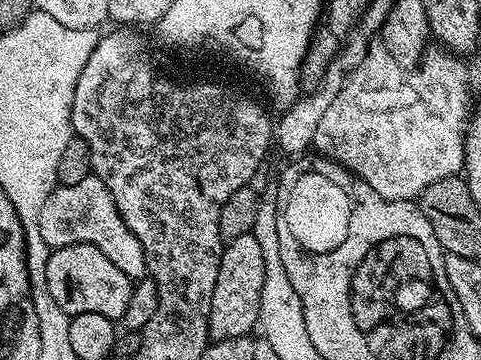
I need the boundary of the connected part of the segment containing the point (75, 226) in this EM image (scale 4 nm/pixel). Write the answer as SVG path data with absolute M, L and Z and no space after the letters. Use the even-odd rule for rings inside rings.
M89 174L77 185L57 185L53 193L49 193L49 201L41 205L41 237L45 237L45 245L51 248L65 245L93 245L125 273L132 281L148 278L145 265L145 249L141 249L141 241L125 225L121 213L117 213L117 205L105 189L105 181L101 181L95 174Z

